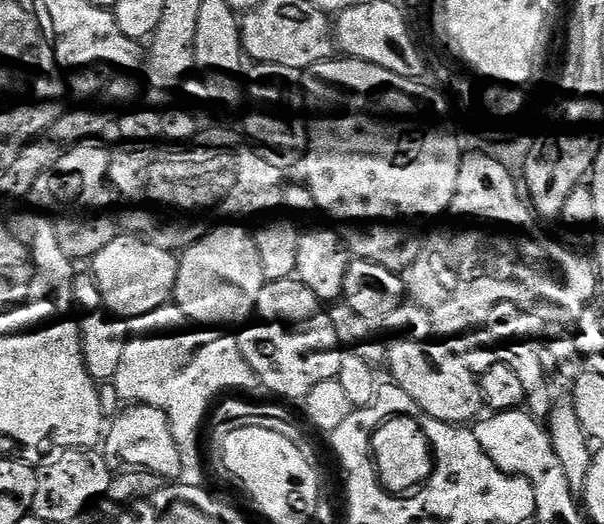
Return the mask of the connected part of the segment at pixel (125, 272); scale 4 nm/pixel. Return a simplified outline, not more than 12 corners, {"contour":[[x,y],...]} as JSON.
{"contour":[[116,235],[89,264],[130,322],[175,295],[179,256]]}

